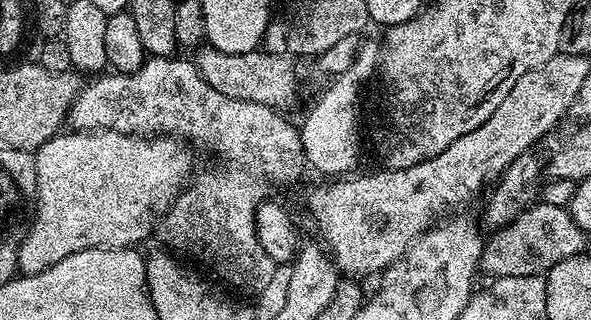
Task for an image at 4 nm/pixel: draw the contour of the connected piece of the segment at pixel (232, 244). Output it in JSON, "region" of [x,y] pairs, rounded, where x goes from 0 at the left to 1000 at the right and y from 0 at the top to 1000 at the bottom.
{"region":[[[298,172],[252,175],[244,206],[228,225],[191,225],[152,247],[157,253],[152,263],[149,253],[139,272],[124,309],[124,328],[117,334],[115,397],[147,413],[206,413],[217,425],[247,431],[284,419],[328,453],[342,450],[354,475],[369,475],[381,497],[381,538],[374,525],[335,534],[313,578],[298,631],[281,659],[269,713],[271,722],[279,722],[288,763],[284,772],[294,791],[308,803],[321,800],[313,806],[321,816],[335,813],[337,822],[362,838],[394,900],[409,900],[423,919],[438,916],[445,894],[452,894],[459,856],[465,856],[469,828],[455,803],[452,781],[438,769],[431,719],[435,647],[457,609],[455,588],[465,584],[467,575],[492,572],[508,544],[509,522],[518,522],[519,503],[504,391],[481,375],[475,366],[481,359],[470,341],[438,331],[438,319],[411,319],[384,306],[384,294],[371,294],[364,269],[354,269],[340,241],[325,184],[299,184]]]}

